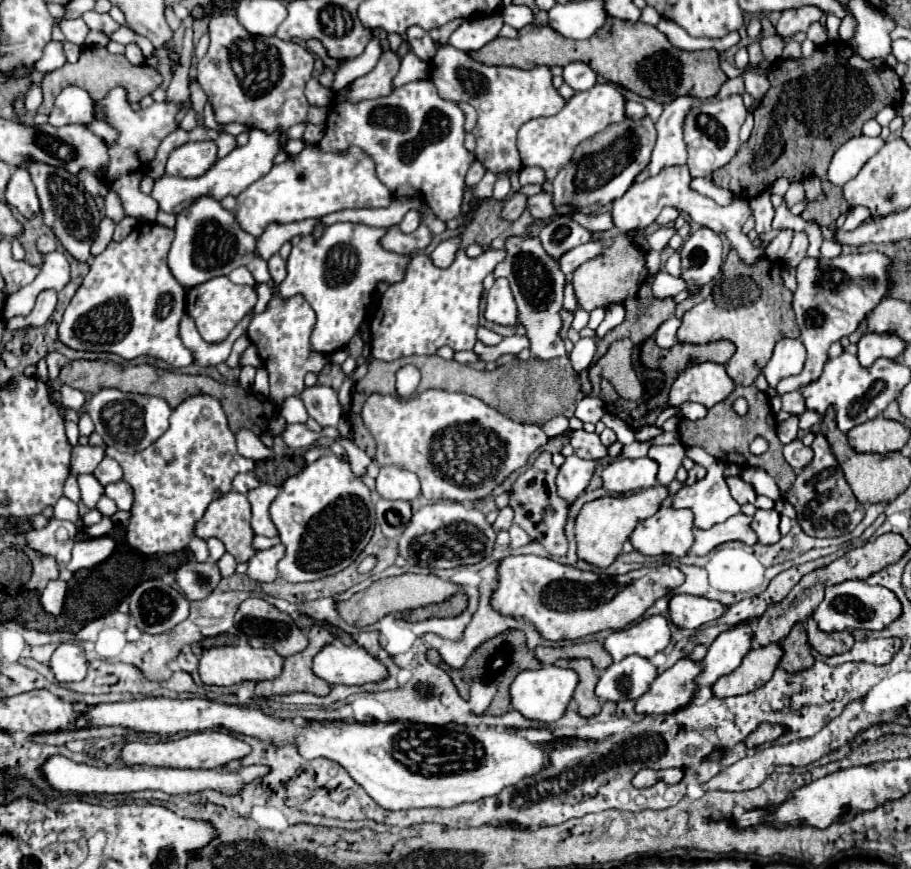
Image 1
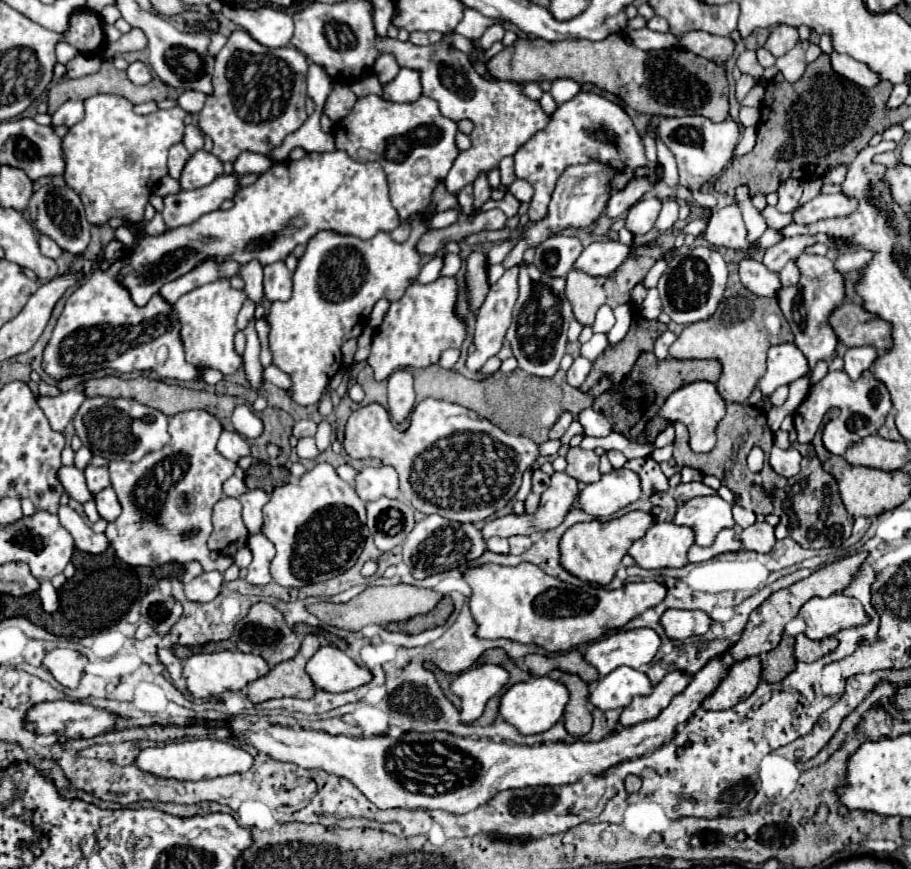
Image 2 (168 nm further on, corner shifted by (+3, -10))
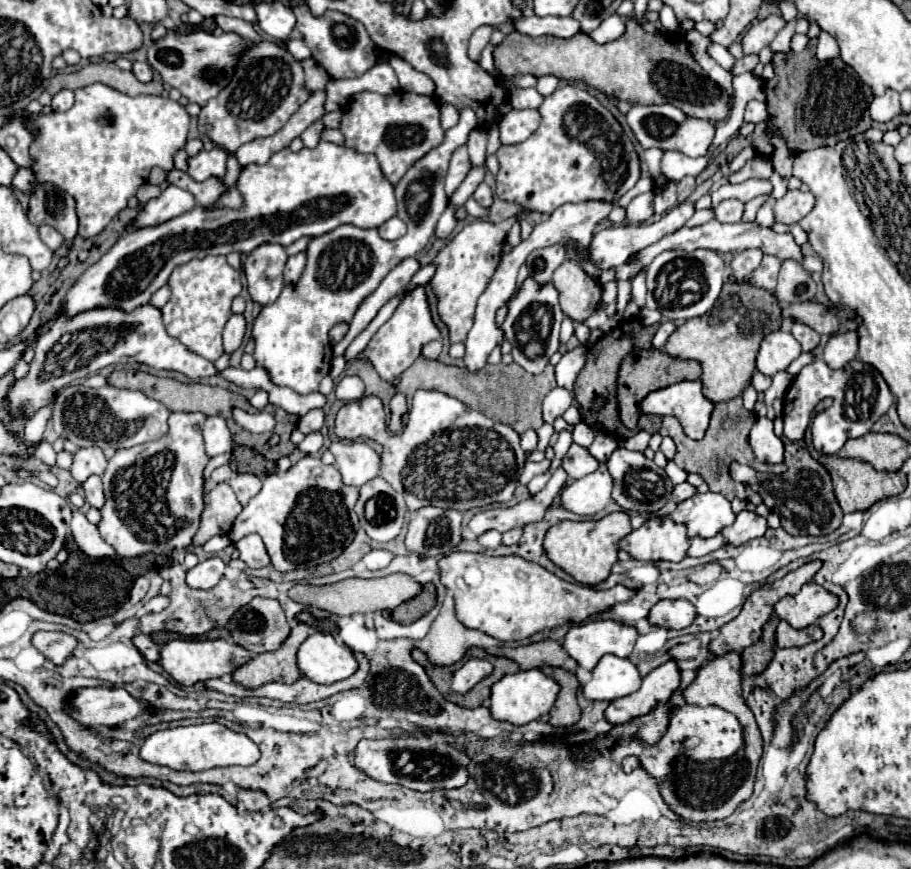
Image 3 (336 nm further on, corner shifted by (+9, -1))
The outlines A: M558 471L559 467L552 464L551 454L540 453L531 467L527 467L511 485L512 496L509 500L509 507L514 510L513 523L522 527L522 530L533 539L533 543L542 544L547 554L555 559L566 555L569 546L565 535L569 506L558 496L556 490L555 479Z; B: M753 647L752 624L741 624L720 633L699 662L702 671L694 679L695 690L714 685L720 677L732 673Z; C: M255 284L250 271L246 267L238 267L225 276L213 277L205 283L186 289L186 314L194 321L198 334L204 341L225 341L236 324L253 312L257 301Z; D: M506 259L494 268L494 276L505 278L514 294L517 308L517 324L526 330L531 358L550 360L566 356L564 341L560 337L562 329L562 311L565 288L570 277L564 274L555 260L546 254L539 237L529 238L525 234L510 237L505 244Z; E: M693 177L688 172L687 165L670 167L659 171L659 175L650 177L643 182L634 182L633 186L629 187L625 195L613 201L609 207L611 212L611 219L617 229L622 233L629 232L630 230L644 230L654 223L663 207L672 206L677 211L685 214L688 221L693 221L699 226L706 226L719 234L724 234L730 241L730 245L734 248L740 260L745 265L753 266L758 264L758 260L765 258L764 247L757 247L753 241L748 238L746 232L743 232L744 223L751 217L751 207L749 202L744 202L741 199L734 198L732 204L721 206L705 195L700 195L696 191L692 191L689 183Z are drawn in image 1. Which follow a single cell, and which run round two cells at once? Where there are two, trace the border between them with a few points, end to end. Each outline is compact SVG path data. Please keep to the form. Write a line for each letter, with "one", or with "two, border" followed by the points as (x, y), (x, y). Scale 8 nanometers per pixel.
A: one
B: one
C: two, border (225, 275), (233, 282), (246, 284), (254, 288)
D: one
E: one

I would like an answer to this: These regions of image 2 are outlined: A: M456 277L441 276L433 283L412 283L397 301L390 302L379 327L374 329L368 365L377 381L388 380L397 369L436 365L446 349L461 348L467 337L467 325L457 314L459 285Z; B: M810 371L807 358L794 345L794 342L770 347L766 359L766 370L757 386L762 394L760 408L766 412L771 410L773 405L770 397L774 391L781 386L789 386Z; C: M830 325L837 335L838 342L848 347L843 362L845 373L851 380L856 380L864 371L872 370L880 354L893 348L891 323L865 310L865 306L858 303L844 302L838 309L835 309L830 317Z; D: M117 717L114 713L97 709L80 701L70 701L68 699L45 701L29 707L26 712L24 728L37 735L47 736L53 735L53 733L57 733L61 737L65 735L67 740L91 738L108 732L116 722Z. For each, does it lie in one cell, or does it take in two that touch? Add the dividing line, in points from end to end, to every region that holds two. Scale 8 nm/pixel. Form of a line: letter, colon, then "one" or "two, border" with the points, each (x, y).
A: one
B: one
C: two, border (848, 348), (869, 345), (879, 354)
D: one

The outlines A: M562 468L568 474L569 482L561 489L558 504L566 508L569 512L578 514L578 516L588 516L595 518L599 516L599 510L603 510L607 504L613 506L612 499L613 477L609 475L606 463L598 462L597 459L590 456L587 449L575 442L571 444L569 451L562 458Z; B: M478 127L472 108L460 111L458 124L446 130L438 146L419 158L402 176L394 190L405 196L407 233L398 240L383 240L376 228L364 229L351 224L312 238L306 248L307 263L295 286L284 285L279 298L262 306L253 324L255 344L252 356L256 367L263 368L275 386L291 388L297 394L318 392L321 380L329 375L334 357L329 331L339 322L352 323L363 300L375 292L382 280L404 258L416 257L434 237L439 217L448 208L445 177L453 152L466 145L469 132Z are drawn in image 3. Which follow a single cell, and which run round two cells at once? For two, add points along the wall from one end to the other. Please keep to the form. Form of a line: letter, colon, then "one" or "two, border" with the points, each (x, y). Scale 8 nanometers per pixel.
A: two, border (601, 462), (593, 471), (569, 480)
B: one

